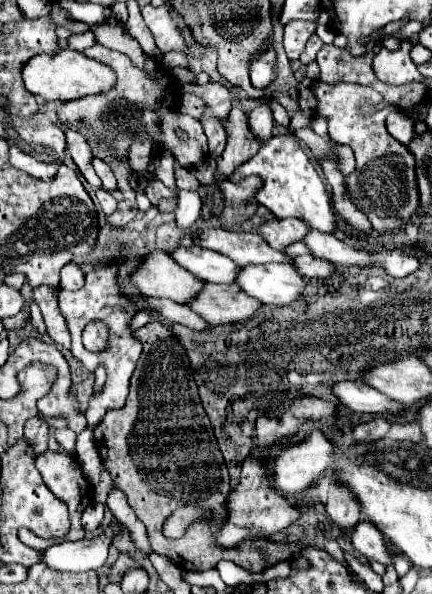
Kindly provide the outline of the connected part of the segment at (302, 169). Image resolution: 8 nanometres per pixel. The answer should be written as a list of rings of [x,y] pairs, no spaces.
[[[271,137],[271,141],[267,141],[267,145],[263,145],[255,157],[251,157],[247,163],[243,163],[243,167],[239,167],[231,175],[231,179],[239,181],[249,175],[259,175],[263,179],[263,189],[257,193],[257,201],[261,205],[265,205],[277,219],[297,217],[297,219],[305,221],[311,231],[321,231],[321,233],[337,231],[339,223],[337,223],[337,215],[333,211],[329,193],[323,187],[323,181],[321,181],[315,165],[305,155],[305,151],[297,139]]]

